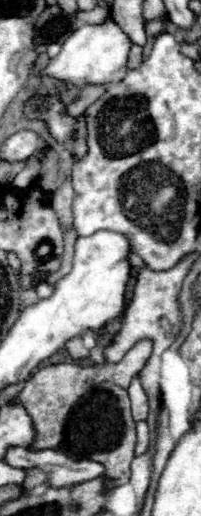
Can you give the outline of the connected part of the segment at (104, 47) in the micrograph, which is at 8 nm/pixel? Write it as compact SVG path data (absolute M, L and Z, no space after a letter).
M108 18L106 24L100 26L80 26L74 30L68 40L62 44L62 50L58 56L50 58L44 70L38 72L38 76L54 78L66 86L96 86L96 84L110 84L118 82L126 76L126 60L130 52L130 38L120 30L120 26Z

